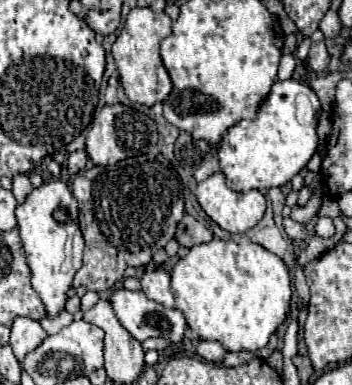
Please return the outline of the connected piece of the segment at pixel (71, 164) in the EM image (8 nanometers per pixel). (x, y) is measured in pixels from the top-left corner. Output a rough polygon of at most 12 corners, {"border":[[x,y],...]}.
{"border":[[86,150],[68,156],[68,172],[84,170],[88,162]]}

